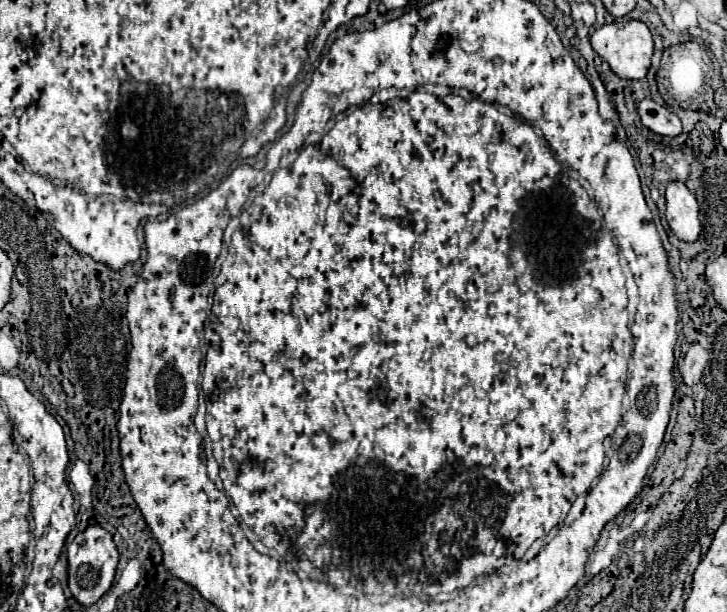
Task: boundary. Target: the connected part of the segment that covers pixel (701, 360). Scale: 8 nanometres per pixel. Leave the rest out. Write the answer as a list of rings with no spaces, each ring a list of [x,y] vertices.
[[[693,344],[687,350],[687,354],[683,358],[683,364],[681,364],[681,376],[683,376],[683,382],[687,386],[693,386],[701,380],[703,370],[707,366],[707,360],[709,360],[709,354],[701,344]]]

